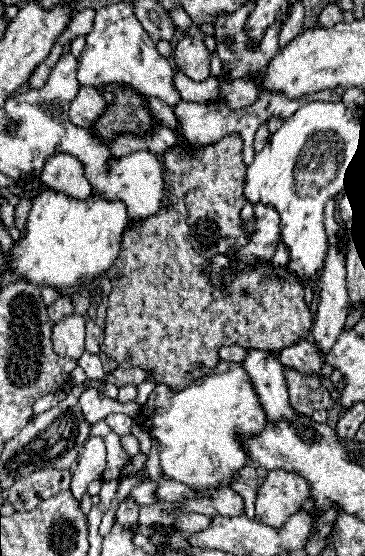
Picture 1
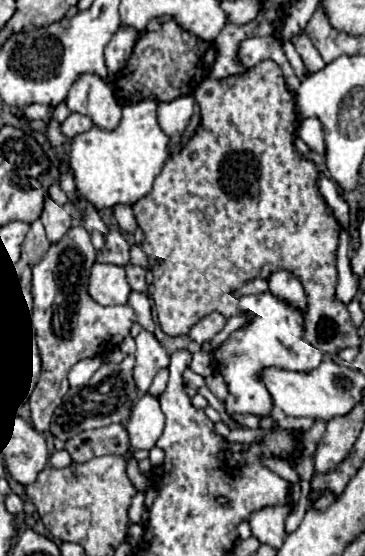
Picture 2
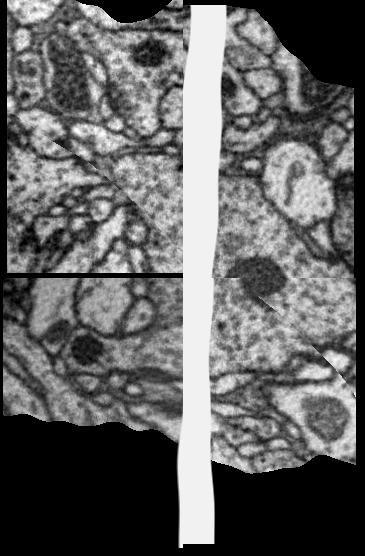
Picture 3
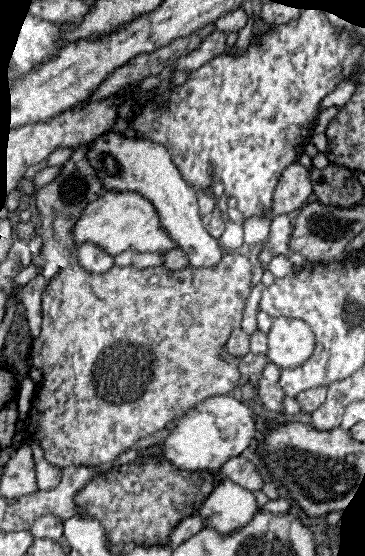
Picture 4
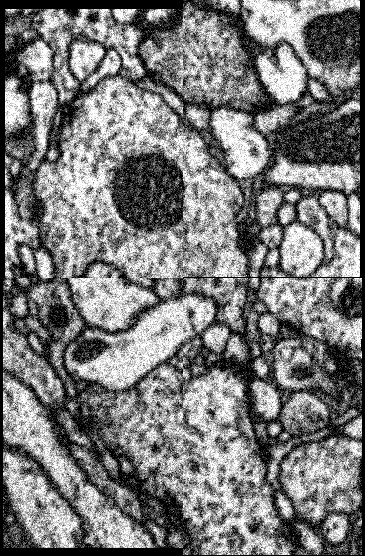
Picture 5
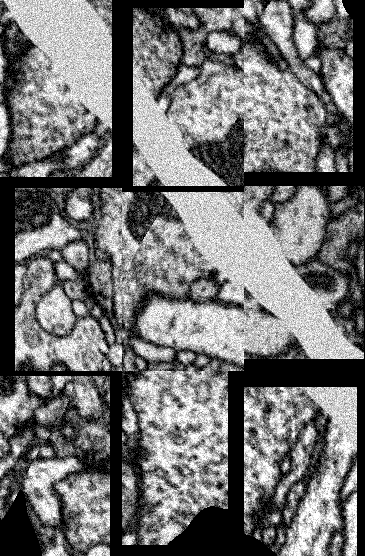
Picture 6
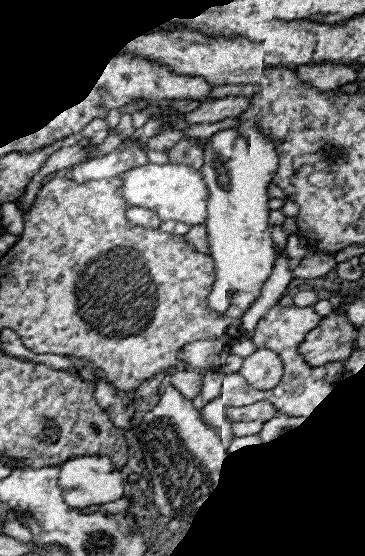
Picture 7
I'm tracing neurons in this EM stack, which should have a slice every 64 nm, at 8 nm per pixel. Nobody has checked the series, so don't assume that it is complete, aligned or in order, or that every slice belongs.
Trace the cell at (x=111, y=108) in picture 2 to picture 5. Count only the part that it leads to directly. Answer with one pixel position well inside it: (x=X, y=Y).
(x=280, y=73)

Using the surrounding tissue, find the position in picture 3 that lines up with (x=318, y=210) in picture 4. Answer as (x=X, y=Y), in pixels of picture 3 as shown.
(x=55, y=96)

